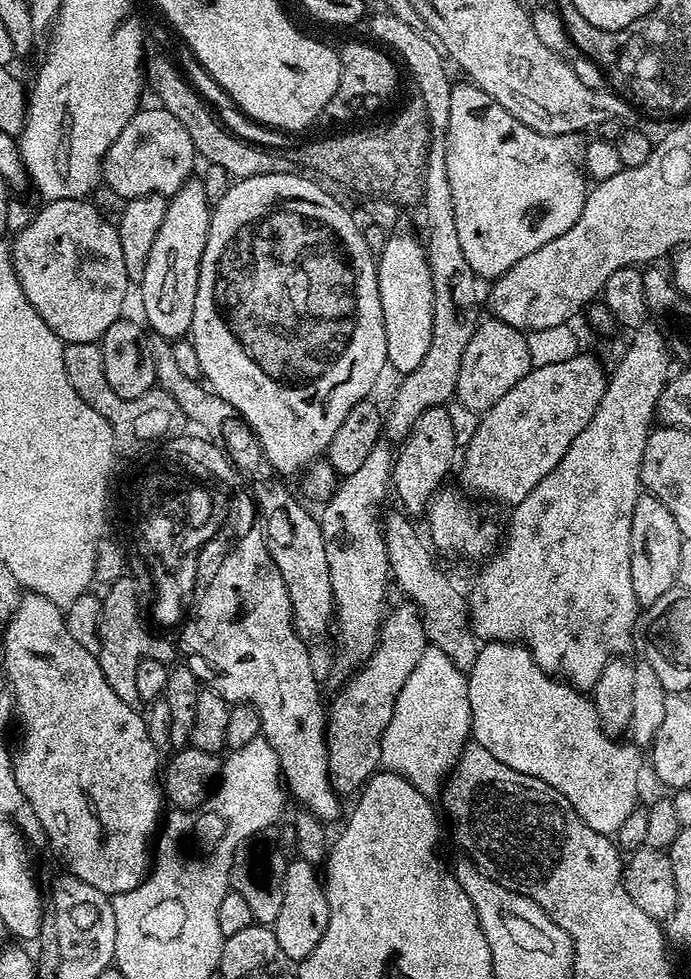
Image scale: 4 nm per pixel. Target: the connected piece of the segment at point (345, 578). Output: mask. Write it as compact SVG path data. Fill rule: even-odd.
M381 438L370 450L366 463L355 474L345 476L339 481L336 493L323 505L324 513L319 513L318 516L322 538L326 542L326 566L330 566L330 586L334 590L336 603L334 636L336 632L336 640L340 643L340 657L336 664L342 671L349 671L348 673L359 669L371 658L372 651L376 648L376 640L380 636L380 625L384 623L386 615L384 599L388 596L390 569L380 507L383 506L384 499L390 496L393 459L393 445L387 439Z

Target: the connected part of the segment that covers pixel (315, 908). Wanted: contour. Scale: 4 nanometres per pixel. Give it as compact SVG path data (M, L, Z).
M293 859L293 864L284 872L282 891L280 894L280 908L274 917L274 927L280 956L283 959L299 962L304 960L318 946L322 934L328 925L328 899L324 893L321 877L316 877L317 869L305 860Z

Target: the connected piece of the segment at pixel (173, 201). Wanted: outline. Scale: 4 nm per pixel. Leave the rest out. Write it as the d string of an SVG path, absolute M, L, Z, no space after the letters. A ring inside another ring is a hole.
M193 178L186 181L169 199L166 218L162 218L162 226L154 238L154 246L150 246L150 258L146 258L144 279L138 284L140 300L144 303L143 319L155 335L163 336L169 342L187 337L192 331L194 298L198 294L198 274L202 254L206 250L206 238L210 234L212 210L213 205L206 198L203 179Z

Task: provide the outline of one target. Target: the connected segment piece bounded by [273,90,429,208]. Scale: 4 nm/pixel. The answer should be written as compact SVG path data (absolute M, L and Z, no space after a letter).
M414 90L410 94L406 106L390 124L314 140L299 147L278 146L273 151L295 167L314 170L365 196L390 201L401 208L419 205L424 196L425 159L429 148L428 115L422 93Z

